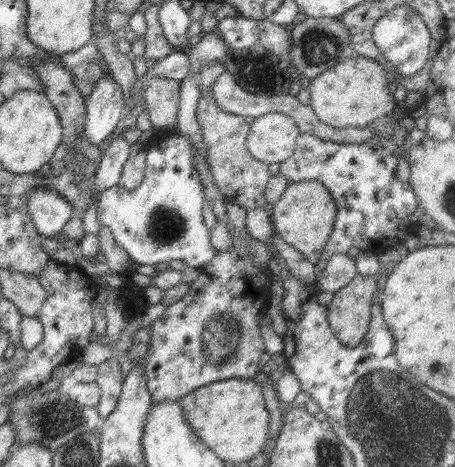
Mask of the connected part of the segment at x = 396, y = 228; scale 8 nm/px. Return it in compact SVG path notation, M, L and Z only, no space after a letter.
M396 121L394 124L396 132L394 138L391 140L388 135L384 135L376 144L336 143L324 141L312 135L299 134L292 157L280 163L279 172L290 182L320 181L330 191L335 202L336 221L331 237L325 246L325 251L322 253L321 259L315 264L316 276L324 270L326 261L331 254L346 255L350 248L356 246L360 251L373 251L376 256L385 258L387 251L401 246L409 236L414 234L412 222L408 220L408 217L414 215L419 202L411 185L401 181L396 175L398 159L400 159L400 153L402 153L402 143L406 139L408 140L409 132L400 124L397 124Z

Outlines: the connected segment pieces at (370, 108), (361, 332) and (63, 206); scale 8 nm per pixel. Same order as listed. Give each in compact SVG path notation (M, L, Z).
M360 55L342 60L336 66L311 79L310 107L326 126L334 128L358 127L363 129L376 119L391 114L397 104L388 88L387 68L375 60Z
M356 273L345 287L335 292L327 306L327 321L339 341L346 346L358 346L368 333L376 284L377 276Z
M36 187L28 195L28 200L26 213L31 217L35 230L44 238L62 235L64 226L74 217L73 206L58 191Z

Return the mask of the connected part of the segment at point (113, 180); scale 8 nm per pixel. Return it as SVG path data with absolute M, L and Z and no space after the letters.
M120 134L108 138L108 148L102 154L102 160L97 167L97 172L92 178L95 182L94 188L100 193L107 188L116 188L119 183L123 166L130 158L131 144Z

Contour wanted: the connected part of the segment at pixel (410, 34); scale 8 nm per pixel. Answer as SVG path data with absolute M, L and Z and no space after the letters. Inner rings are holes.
M410 7L388 10L374 24L372 39L385 56L389 67L404 78L416 75L429 59L432 37L421 16Z

